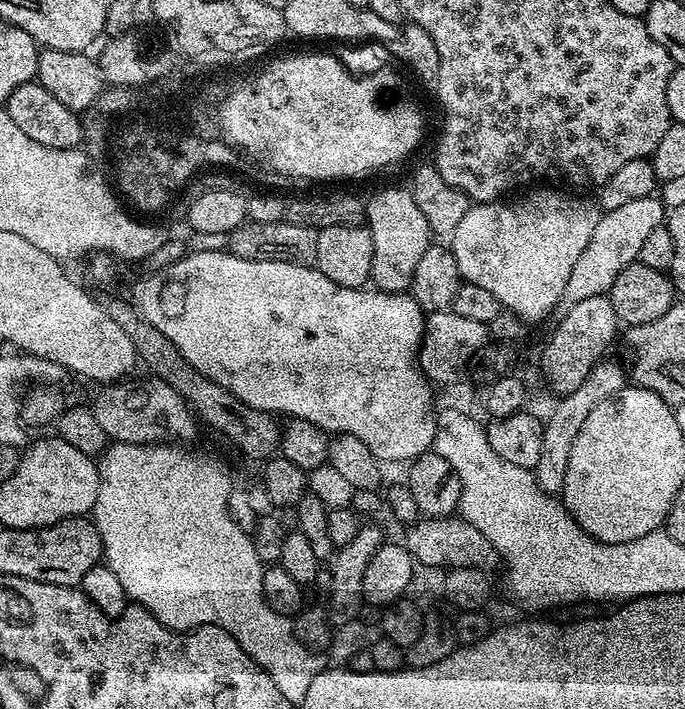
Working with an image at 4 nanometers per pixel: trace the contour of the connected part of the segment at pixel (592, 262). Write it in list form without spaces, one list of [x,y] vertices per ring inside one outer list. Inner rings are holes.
[[[655,195],[638,198],[635,202],[625,202],[618,210],[604,212],[586,242],[586,250],[578,254],[574,270],[566,278],[563,299],[575,302],[582,298],[607,296],[614,286],[614,278],[626,270],[626,266],[637,263],[643,242],[654,230],[658,230],[666,220],[666,208]]]

